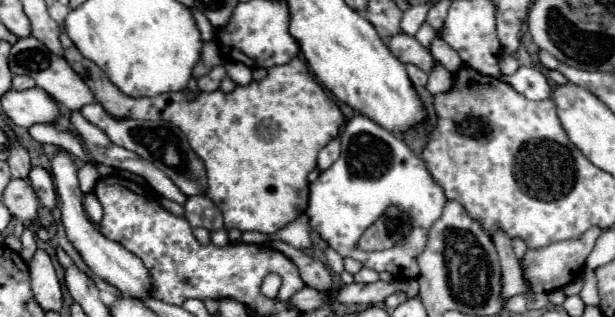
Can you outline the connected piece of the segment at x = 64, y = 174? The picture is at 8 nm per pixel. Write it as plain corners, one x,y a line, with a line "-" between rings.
64,150
56,152
56,156
52,158
52,176
54,176
54,184
56,184
56,192
60,196
60,212
62,212
62,224
66,228
66,236
68,240
74,244
74,248
82,254
84,262
88,264
88,268
100,276
102,280
110,282
112,286
116,286
124,296
132,296
132,298
150,298
150,292
154,288
152,284
152,276
148,272
148,268
144,266
144,262
134,256
132,252
128,252
122,244
108,240
86,216
84,208
82,208
82,192
78,188
78,176
76,176
76,166
72,162
72,156

